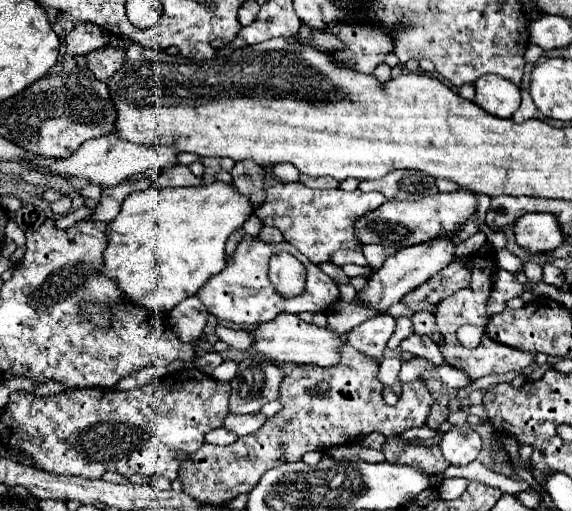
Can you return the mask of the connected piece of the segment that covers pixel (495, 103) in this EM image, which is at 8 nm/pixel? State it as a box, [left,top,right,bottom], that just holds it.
[474,74,520,118]

